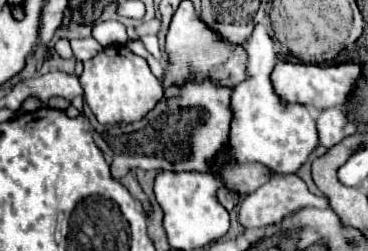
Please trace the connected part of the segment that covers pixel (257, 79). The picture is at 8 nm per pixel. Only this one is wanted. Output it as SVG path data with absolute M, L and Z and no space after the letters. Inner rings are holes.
M257 24L251 36L247 38L247 54L249 54L249 78L235 86L231 94L229 110L233 112L229 142L223 158L227 162L237 164L253 164L259 162L265 168L279 174L295 174L307 162L309 154L319 144L317 122L311 118L307 108L281 104L277 94L273 94L273 86L269 86L269 70L273 70L273 62L277 62L275 42L269 30L263 24Z

